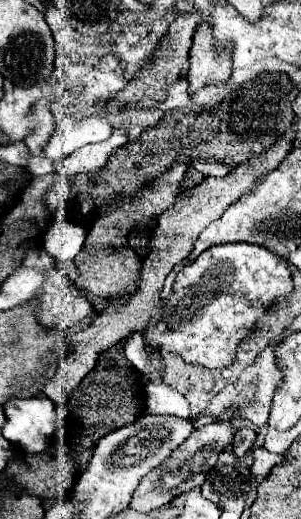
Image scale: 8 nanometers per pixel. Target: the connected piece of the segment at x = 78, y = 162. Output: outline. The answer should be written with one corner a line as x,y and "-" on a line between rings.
113,131
113,135
103,141
103,143
95,143
95,145
85,145
81,149
77,149
75,153
71,153
65,161
61,161
59,171
63,173
81,173
87,171
91,175
99,173
101,165
107,163
107,157
119,149
123,143
127,143
127,137
123,131

